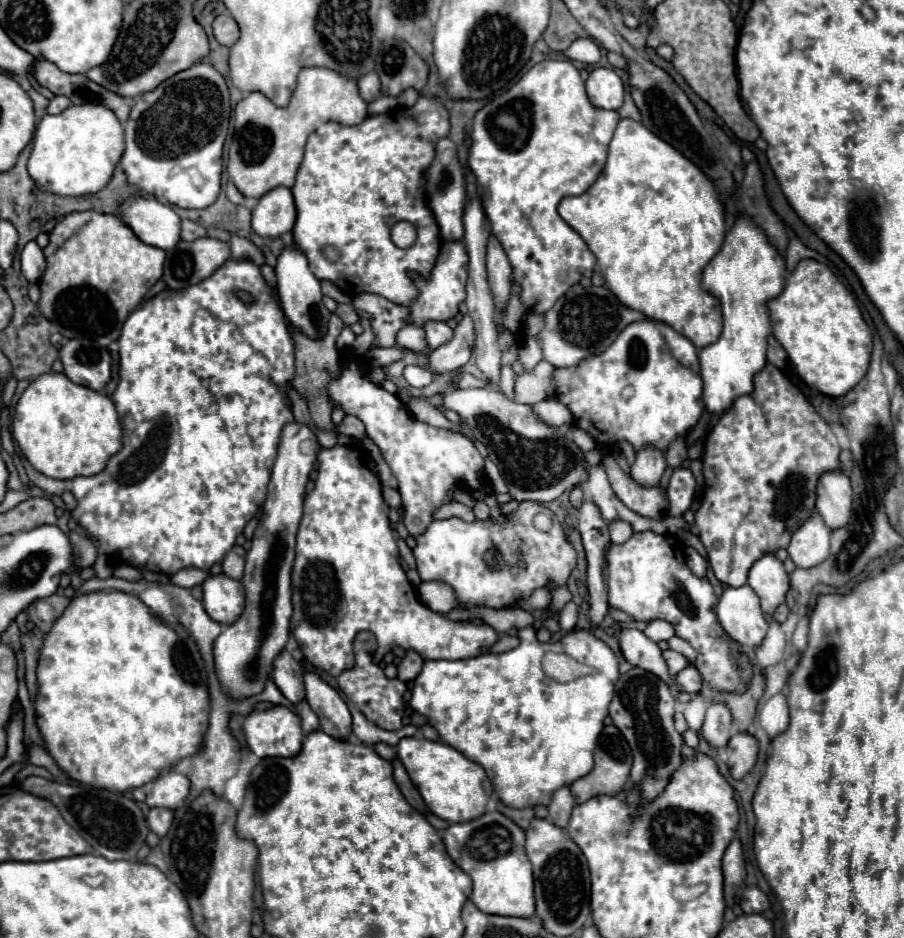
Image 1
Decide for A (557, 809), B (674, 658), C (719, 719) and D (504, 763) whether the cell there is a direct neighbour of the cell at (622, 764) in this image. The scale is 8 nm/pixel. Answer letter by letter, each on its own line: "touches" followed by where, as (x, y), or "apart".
A: touches (572, 794)
B: apart
C: apart
D: touches (593, 758)

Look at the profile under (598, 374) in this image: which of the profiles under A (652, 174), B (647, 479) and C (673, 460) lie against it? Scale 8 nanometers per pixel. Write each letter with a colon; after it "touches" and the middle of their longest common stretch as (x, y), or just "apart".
A: touches (675, 330)
B: touches (653, 447)
C: touches (674, 441)

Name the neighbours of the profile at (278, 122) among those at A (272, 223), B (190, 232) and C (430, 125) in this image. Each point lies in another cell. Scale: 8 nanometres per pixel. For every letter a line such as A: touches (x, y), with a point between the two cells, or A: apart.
A: touches (273, 189)
B: apart
C: touches (312, 133)

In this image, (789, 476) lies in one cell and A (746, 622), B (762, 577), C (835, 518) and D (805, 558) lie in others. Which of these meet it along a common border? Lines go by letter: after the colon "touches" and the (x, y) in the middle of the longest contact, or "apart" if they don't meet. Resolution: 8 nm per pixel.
A: touches (737, 586)
B: touches (756, 561)
C: touches (817, 484)
D: touches (797, 529)

